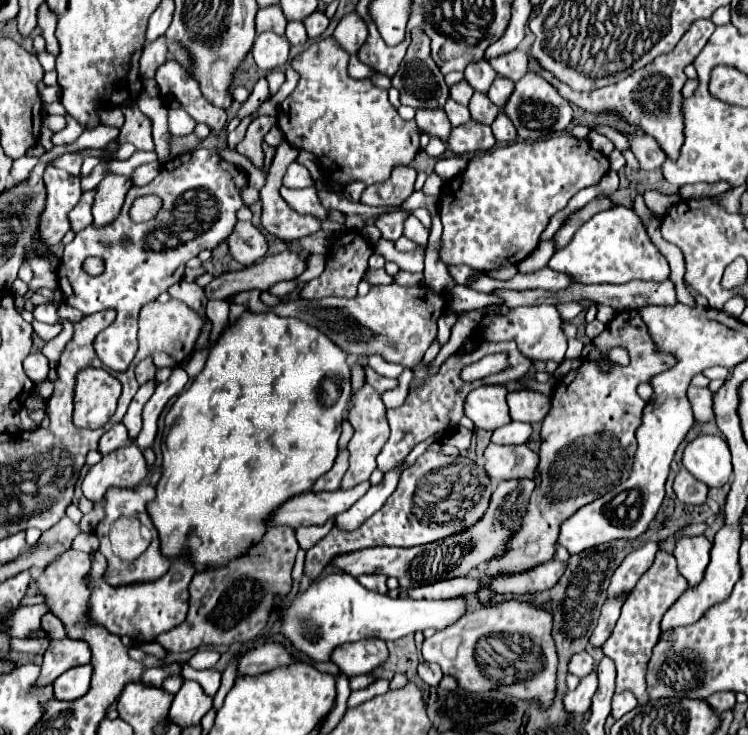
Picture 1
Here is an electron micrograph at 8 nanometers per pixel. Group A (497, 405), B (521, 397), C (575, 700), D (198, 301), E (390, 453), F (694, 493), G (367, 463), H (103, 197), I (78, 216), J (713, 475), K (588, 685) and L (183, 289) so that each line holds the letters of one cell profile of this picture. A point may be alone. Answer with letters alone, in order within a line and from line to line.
A
B
C K
D L
E
F
G
H
I
J

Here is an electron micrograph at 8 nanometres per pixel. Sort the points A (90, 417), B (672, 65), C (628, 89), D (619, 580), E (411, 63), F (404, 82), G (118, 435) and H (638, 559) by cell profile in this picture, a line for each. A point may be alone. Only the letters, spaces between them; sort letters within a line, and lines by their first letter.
A
B C
D H
E F
G

